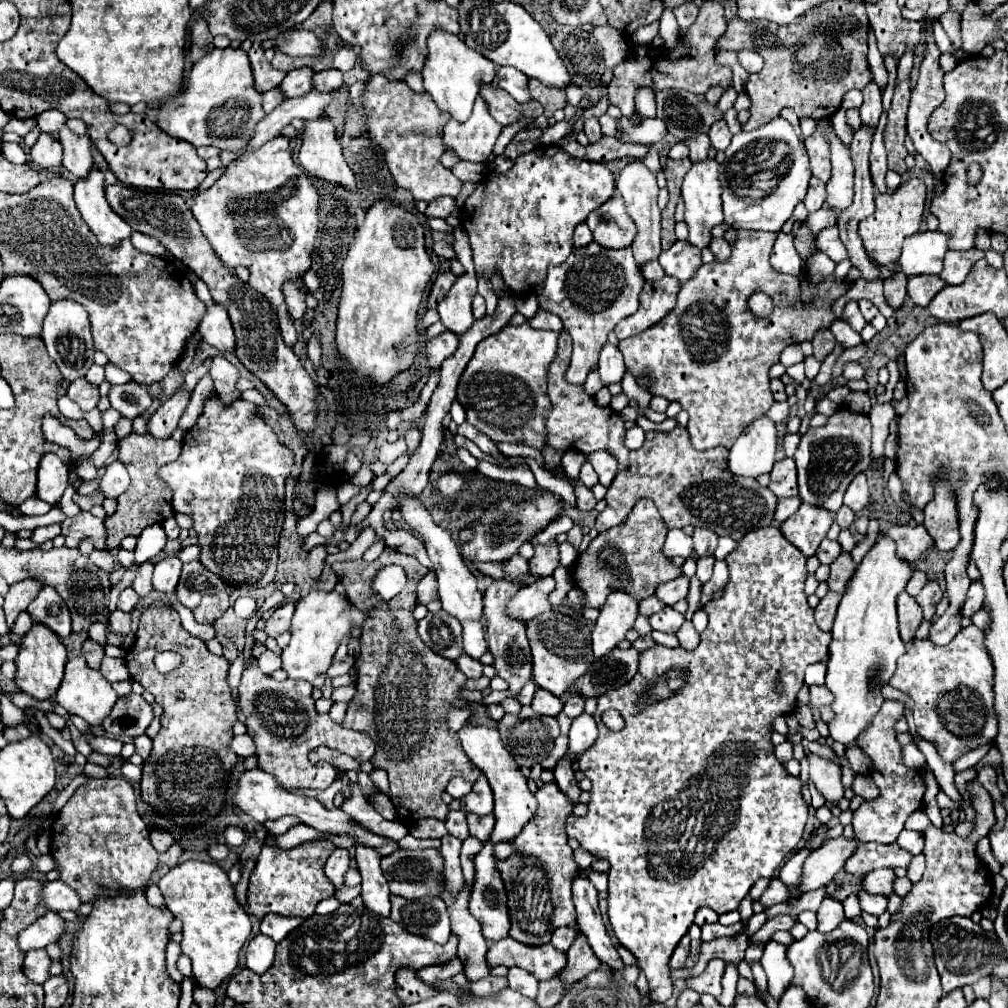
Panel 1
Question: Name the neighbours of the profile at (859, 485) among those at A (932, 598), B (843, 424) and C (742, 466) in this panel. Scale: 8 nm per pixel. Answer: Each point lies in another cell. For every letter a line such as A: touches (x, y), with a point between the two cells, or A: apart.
A: apart
B: touches (849, 485)
C: apart

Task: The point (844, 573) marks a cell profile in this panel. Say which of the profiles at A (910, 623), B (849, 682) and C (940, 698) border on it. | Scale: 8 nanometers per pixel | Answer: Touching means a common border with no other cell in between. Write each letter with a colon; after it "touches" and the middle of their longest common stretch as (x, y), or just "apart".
A: apart
B: touches (849, 580)
C: apart

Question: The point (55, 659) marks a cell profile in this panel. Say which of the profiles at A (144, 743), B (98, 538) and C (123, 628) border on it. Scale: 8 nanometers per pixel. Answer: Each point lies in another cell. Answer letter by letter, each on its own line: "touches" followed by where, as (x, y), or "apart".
A: apart
B: apart
C: apart

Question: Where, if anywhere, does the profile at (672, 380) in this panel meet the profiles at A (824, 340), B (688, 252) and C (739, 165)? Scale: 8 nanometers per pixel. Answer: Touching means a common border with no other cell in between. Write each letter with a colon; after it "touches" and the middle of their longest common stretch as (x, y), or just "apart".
A: touches (819, 331)
B: touches (693, 276)
C: touches (756, 230)

